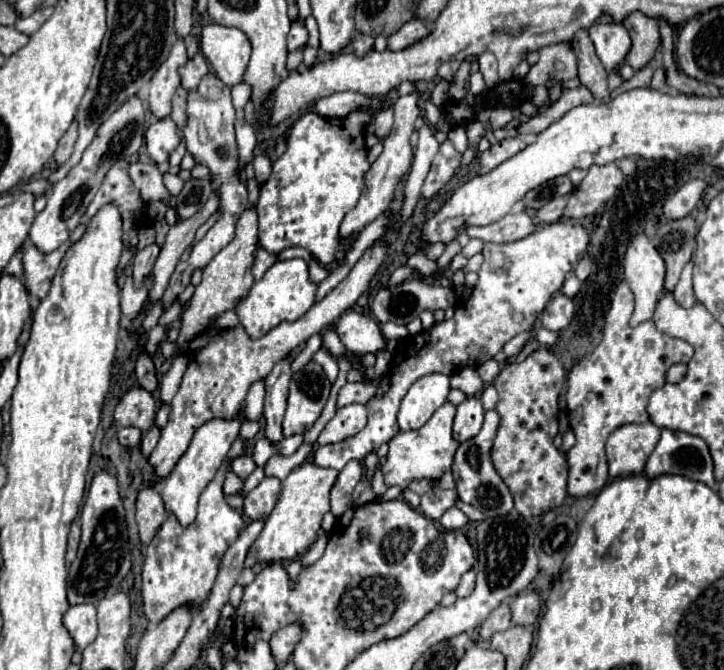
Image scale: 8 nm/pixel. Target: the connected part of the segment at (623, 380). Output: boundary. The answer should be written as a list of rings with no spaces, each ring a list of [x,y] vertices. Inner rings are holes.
[[[621,281],[605,319],[601,343],[591,355],[579,359],[567,375],[567,417],[577,437],[575,445],[567,451],[567,491],[571,497],[591,495],[607,483],[605,441],[609,433],[619,425],[647,421],[649,415],[645,407],[651,391],[665,383],[665,373],[671,365],[687,363],[693,357],[693,347],[687,341],[657,331],[653,321],[629,327],[633,309],[633,293],[629,285]]]

